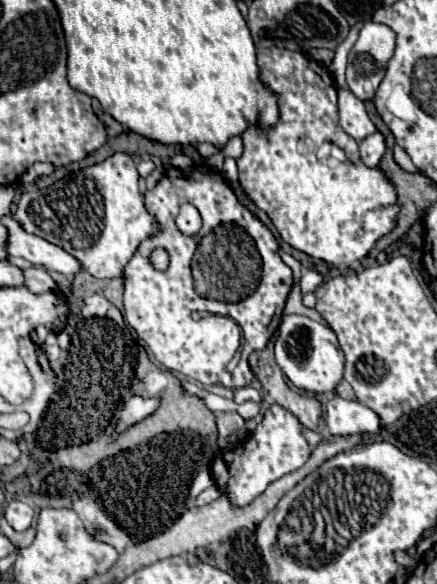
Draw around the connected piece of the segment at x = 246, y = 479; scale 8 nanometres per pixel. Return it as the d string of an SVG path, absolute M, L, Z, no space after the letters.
M271 406L245 444L217 454L221 456L211 466L217 486L229 494L231 502L237 506L247 506L253 502L253 498L257 498L257 494L261 494L269 482L301 468L307 462L311 446L301 436L301 428L301 422L297 422L297 418L293 418L293 414L289 414L285 408Z

